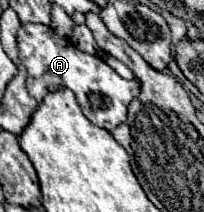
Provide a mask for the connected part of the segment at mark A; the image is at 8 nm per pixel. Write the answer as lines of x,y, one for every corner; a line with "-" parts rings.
22,25
16,33
16,43
20,51
20,59
28,69
28,93
40,103
46,93
68,87
82,107
82,113
98,127
106,131
114,131
120,123
126,121
128,105
140,93
140,85
132,79
122,79
110,65
106,65
100,57
80,51
72,41
58,37
46,25

